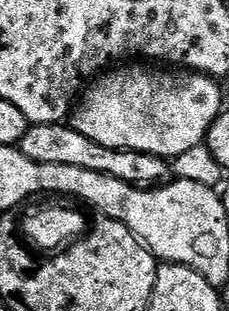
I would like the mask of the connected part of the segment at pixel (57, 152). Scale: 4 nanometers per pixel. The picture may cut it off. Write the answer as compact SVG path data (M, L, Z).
M37 123L29 126L26 137L18 144L18 150L30 161L38 161L46 165L78 165L78 169L94 169L94 173L106 173L110 177L118 177L118 181L126 181L131 187L151 189L165 187L173 182L174 176L169 160L160 155L147 155L141 151L123 151L110 149L106 145L98 145L98 141L90 141L90 137L82 137L71 125Z

